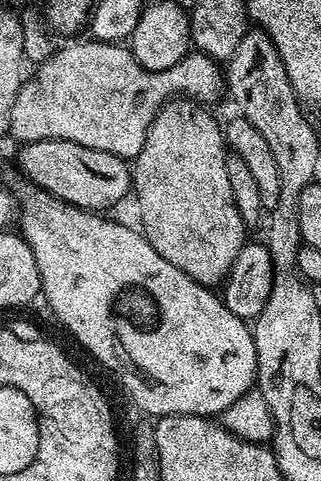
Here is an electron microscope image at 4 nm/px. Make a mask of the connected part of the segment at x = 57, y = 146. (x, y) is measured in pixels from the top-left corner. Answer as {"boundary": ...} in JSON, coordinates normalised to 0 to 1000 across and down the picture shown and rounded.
{"boundary":[[[150,287],[118,295],[84,295],[53,320],[53,345],[78,360],[75,368],[128,395],[218,420],[252,437],[327,441],[336,428],[377,420],[408,403],[408,345],[399,335],[346,316],[308,316],[308,308],[259,308],[259,299],[221,299],[193,287]]]}

